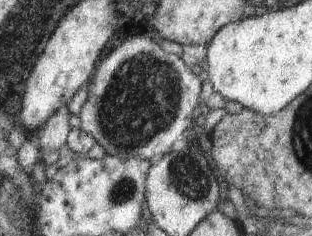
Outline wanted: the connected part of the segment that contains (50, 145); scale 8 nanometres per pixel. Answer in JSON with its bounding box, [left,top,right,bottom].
[35,105,70,152]

